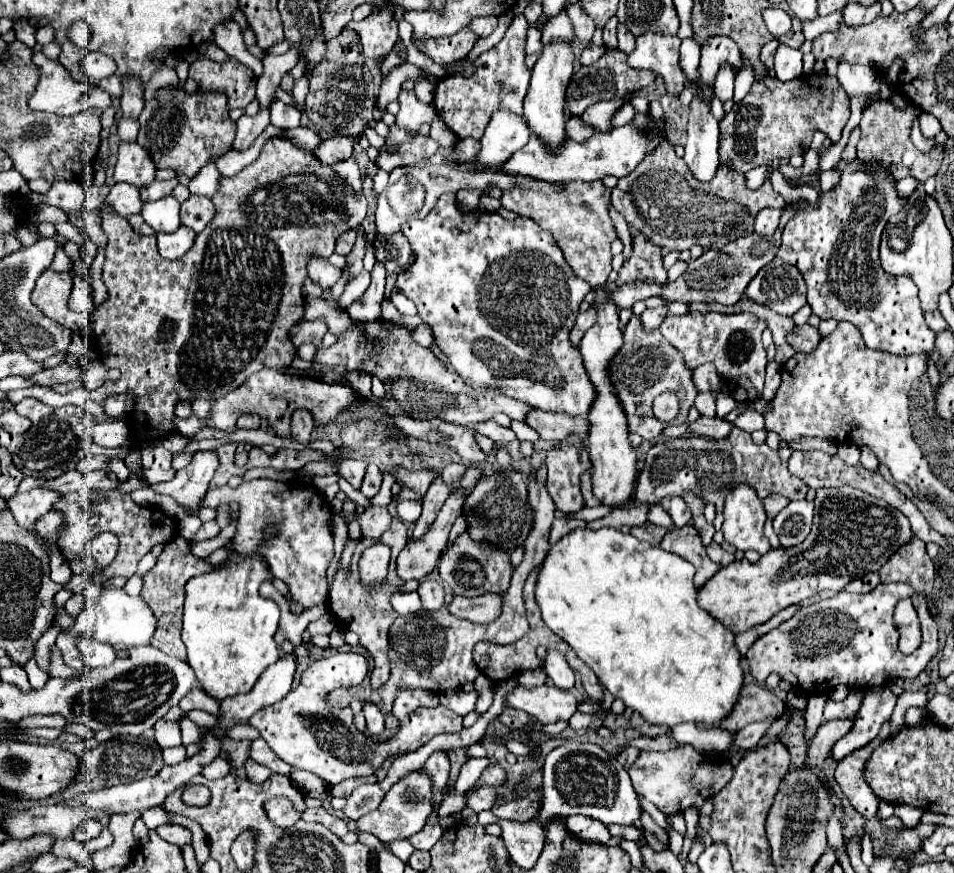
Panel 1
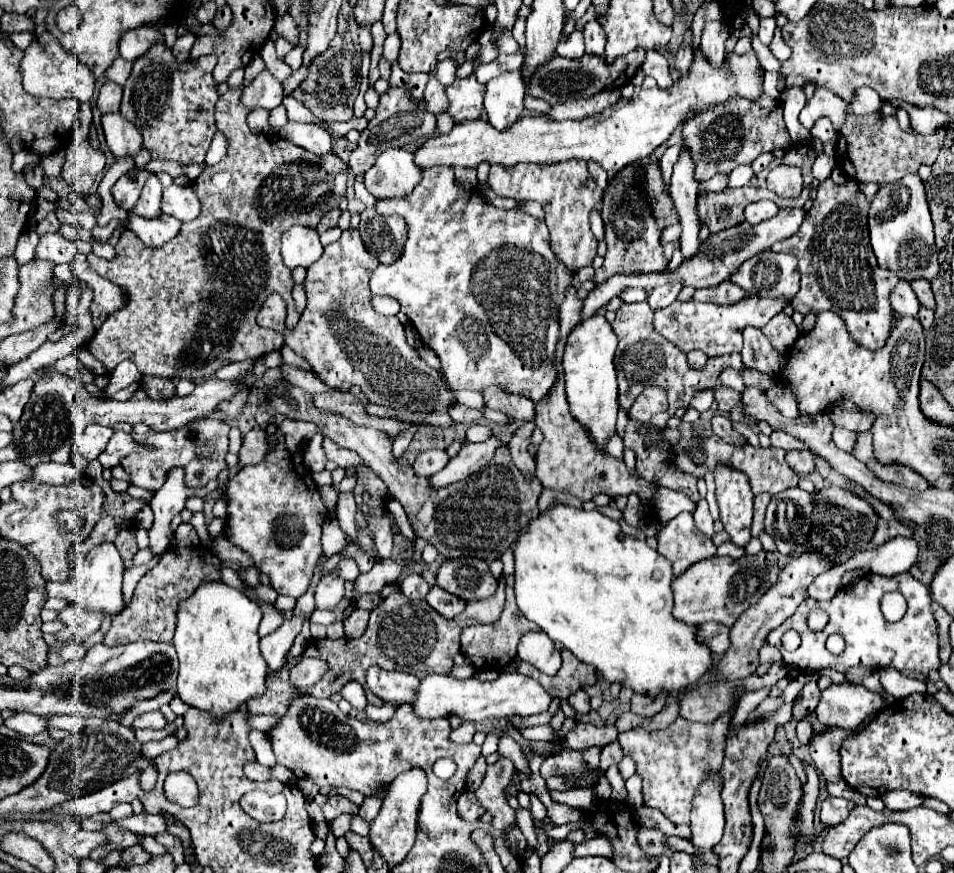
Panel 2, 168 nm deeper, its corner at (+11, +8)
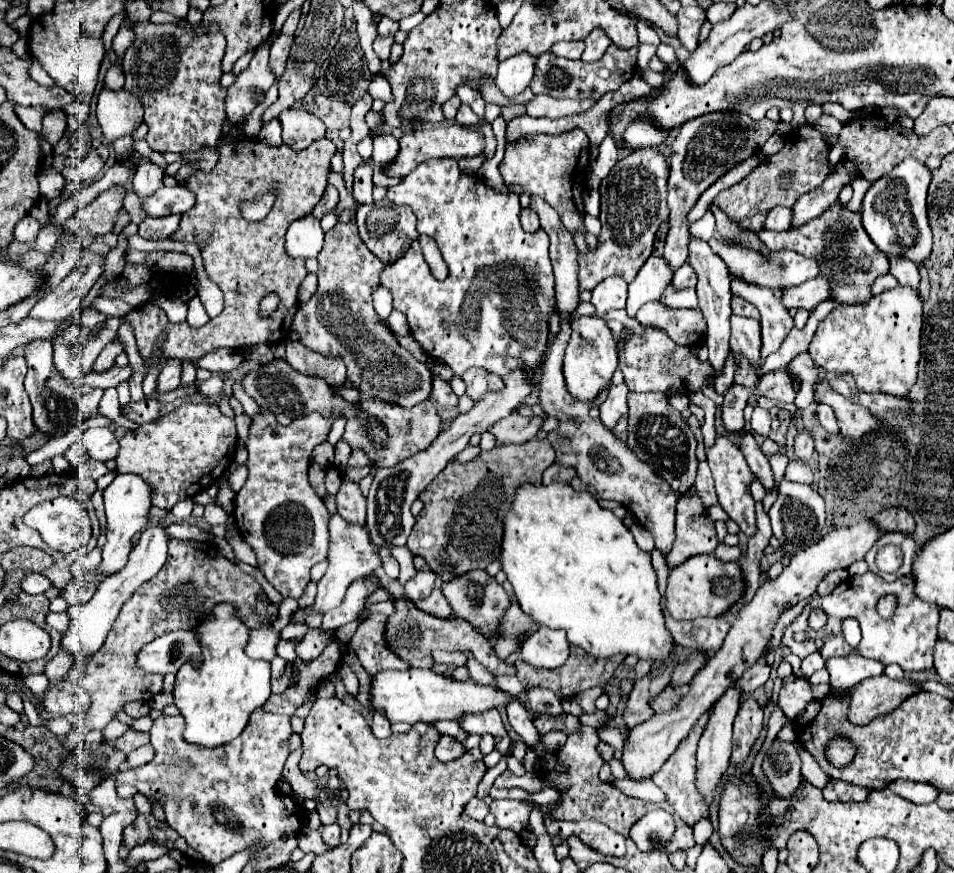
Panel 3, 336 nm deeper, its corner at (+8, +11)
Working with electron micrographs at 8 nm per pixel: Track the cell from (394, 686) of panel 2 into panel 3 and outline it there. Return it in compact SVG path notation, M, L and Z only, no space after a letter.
M373 614L369 616L353 634L349 648L357 654L359 662L367 670L367 674L373 678L377 672L387 672L387 670L405 670L409 664L405 660L397 658L385 644L383 640L383 630L385 630L385 620L387 616Z

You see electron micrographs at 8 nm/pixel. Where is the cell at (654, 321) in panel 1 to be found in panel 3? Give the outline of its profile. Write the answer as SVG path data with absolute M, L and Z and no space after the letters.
M683 264L681 268L677 268L673 280L671 280L671 286L675 290L685 290L685 288L693 288L697 284L697 276L693 272L693 268L689 264Z

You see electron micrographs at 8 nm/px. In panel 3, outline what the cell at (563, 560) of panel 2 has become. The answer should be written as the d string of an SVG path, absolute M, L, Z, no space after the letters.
M523 484L517 488L517 496L513 500L511 510L505 516L505 534L503 534L503 544L501 544L501 568L507 574L509 582L513 584L517 602L521 604L521 610L531 616L535 622L547 628L563 628L567 632L569 644L583 648L589 656L597 658L609 658L615 654L623 656L637 656L639 660L649 660L649 662L667 662L673 652L675 652L675 640L671 632L665 626L665 616L663 616L663 606L661 606L661 594L659 594L659 582L657 582L657 572L651 564L651 552L641 550L629 528L611 512L599 506L599 502L589 494L589 492L575 492L567 484L551 484L551 486L531 486Z

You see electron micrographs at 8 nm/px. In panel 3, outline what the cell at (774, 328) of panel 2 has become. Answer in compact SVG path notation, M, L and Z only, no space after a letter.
M731 278L731 292L739 294L741 298L755 304L759 308L759 312L761 312L763 350L761 350L760 359L755 364L755 367L760 368L771 352L777 352L781 348L781 342L787 338L787 334L793 328L793 318L781 306L775 292L769 290L769 288L759 288L759 286L747 284L747 282L739 280L739 278Z

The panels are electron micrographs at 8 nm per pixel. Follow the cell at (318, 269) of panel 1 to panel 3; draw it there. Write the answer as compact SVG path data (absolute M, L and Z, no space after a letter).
M305 216L301 220L295 220L285 236L285 250L287 256L293 258L311 258L317 256L323 248L323 230L319 226L319 220L313 216Z

